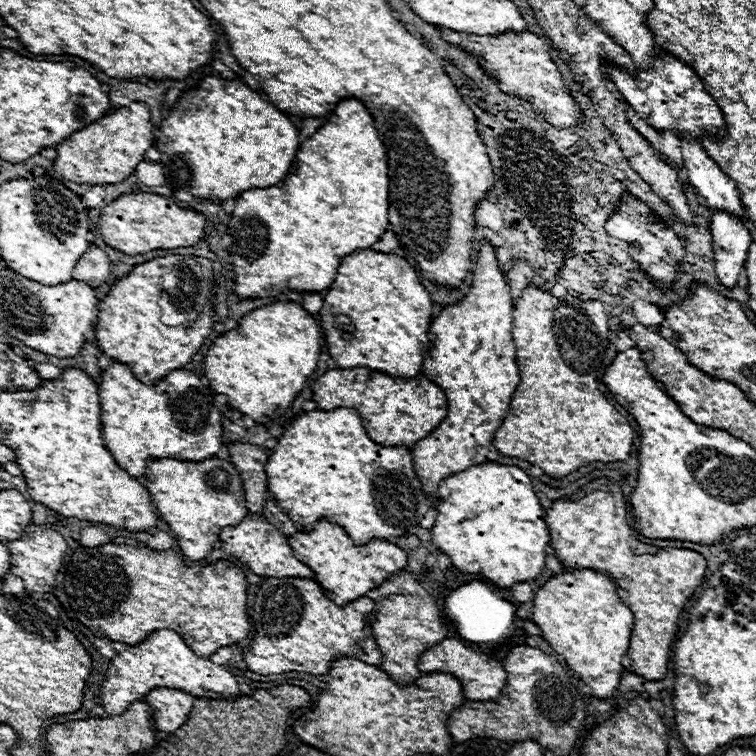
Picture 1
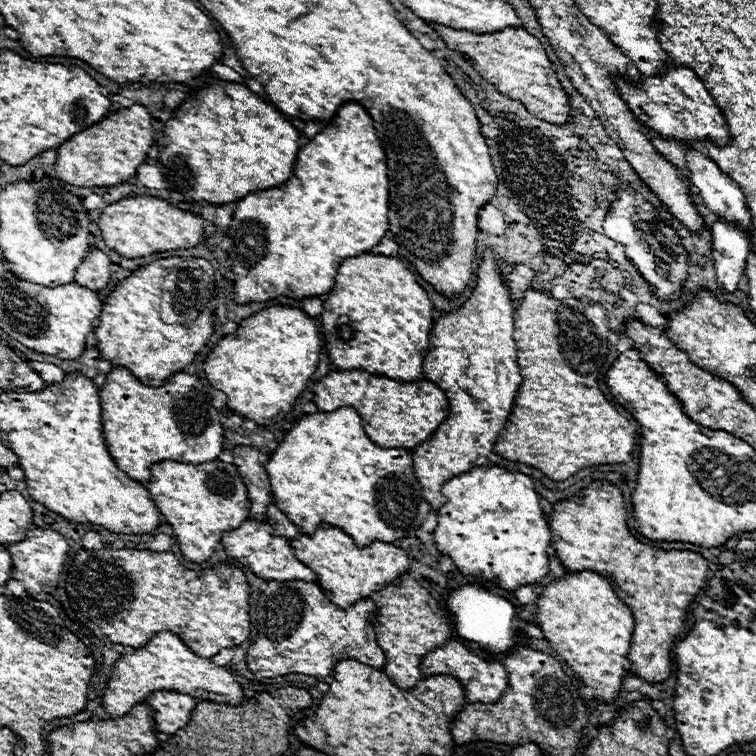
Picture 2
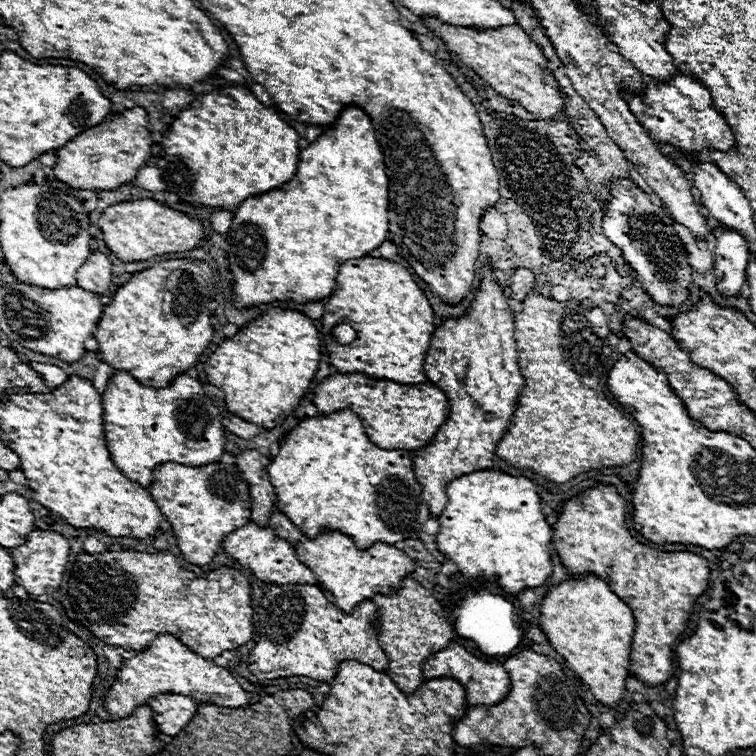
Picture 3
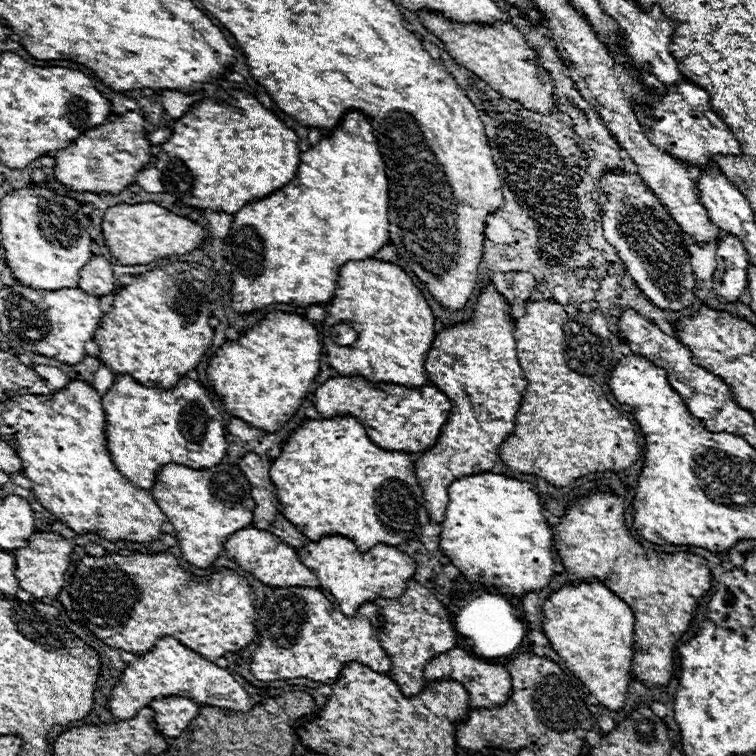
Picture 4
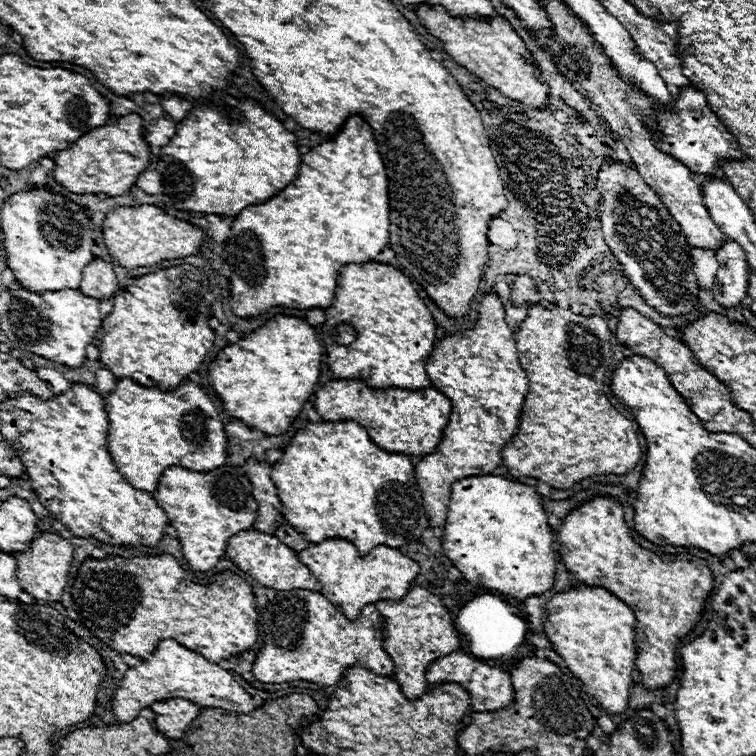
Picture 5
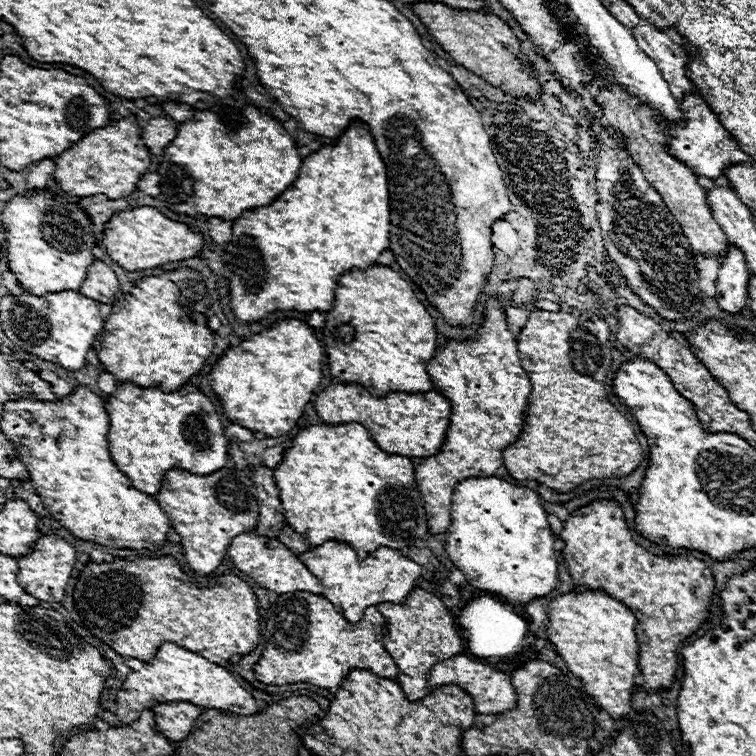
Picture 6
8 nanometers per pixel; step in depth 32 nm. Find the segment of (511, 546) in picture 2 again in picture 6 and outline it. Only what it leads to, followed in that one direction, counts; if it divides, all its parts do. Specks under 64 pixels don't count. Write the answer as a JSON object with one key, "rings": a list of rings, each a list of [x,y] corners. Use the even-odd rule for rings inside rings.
{"rings":[[[496,476],[470,478],[454,486],[450,510],[444,550],[472,586],[496,592],[518,604],[546,596],[556,588],[554,534],[534,490],[514,486]]]}

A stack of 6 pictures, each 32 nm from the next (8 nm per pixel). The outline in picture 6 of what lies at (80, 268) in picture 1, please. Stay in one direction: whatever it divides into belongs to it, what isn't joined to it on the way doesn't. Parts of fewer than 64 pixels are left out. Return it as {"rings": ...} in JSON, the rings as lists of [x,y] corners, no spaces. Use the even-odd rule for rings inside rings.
{"rings":[[[94,260],[92,266],[88,266],[86,270],[86,278],[80,286],[80,292],[98,302],[114,302],[118,292],[116,274],[102,260]]]}

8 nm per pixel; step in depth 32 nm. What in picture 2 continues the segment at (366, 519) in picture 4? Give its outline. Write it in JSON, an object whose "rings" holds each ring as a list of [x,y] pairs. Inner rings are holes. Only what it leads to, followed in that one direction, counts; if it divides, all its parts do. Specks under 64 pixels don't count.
{"rings":[[[338,408],[334,412],[304,414],[278,442],[266,464],[270,488],[276,506],[304,532],[312,534],[320,522],[330,522],[344,530],[356,546],[368,546],[374,540],[394,542],[412,536],[430,512],[430,504],[422,496],[422,486],[412,468],[412,452],[406,448],[380,448],[364,432],[362,420],[354,408]]]}

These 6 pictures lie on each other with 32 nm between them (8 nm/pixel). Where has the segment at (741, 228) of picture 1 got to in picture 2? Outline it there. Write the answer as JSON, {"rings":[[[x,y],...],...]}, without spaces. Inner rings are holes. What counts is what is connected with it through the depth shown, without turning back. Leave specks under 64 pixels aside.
{"rings":[[[716,218],[710,226],[712,248],[714,248],[714,268],[718,286],[734,292],[740,284],[740,276],[746,268],[746,258],[750,254],[750,236],[726,218]]]}

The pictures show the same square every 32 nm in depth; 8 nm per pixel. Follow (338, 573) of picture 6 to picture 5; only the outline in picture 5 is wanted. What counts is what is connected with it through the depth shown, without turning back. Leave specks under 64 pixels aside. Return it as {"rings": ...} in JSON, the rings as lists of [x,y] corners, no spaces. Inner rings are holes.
{"rings":[[[326,538],[320,544],[308,544],[306,550],[298,552],[298,558],[324,584],[322,594],[350,620],[356,620],[366,604],[376,604],[378,600],[400,600],[420,572],[420,566],[396,548],[376,546],[370,554],[360,556],[356,546],[342,538]]]}

